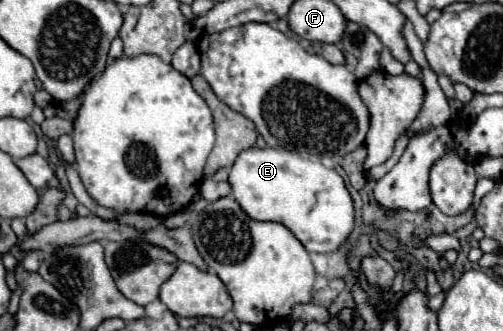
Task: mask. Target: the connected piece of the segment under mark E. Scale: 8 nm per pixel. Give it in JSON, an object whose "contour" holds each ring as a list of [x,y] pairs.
{"contour":[[[247,149],[239,155],[235,165],[229,171],[229,183],[233,187],[233,195],[243,207],[243,211],[255,219],[255,221],[277,221],[285,225],[309,253],[331,253],[337,251],[347,237],[353,231],[355,225],[355,209],[353,209],[353,199],[345,187],[343,177],[335,169],[327,169],[321,163],[303,159],[291,151],[283,149]]]}

